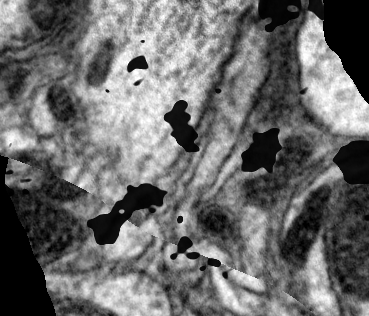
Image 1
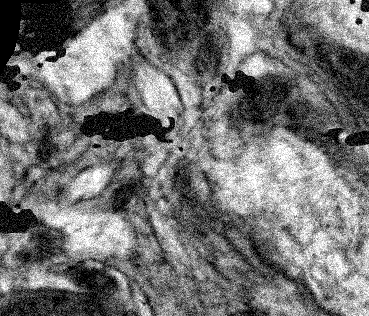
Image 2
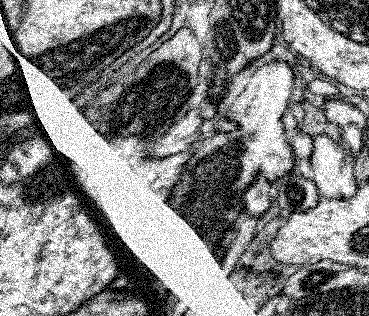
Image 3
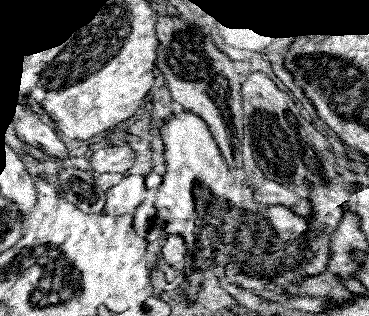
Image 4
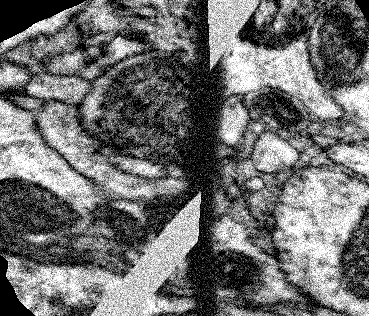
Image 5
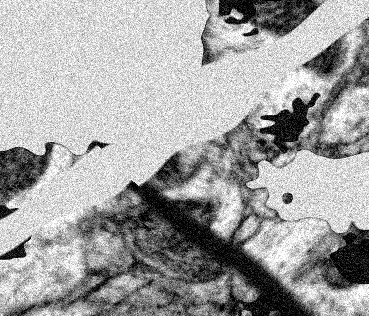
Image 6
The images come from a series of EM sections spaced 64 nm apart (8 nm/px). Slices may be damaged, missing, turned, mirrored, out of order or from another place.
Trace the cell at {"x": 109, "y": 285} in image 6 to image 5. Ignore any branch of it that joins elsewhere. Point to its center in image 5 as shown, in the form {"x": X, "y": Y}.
{"x": 69, "y": 89}

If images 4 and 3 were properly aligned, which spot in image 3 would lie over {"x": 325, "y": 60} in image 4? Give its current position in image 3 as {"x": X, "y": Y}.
{"x": 126, "y": 20}

